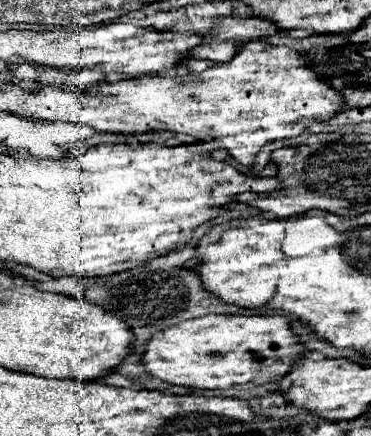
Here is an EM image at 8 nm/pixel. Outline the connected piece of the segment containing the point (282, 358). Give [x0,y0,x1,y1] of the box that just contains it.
[141,315,303,389]

